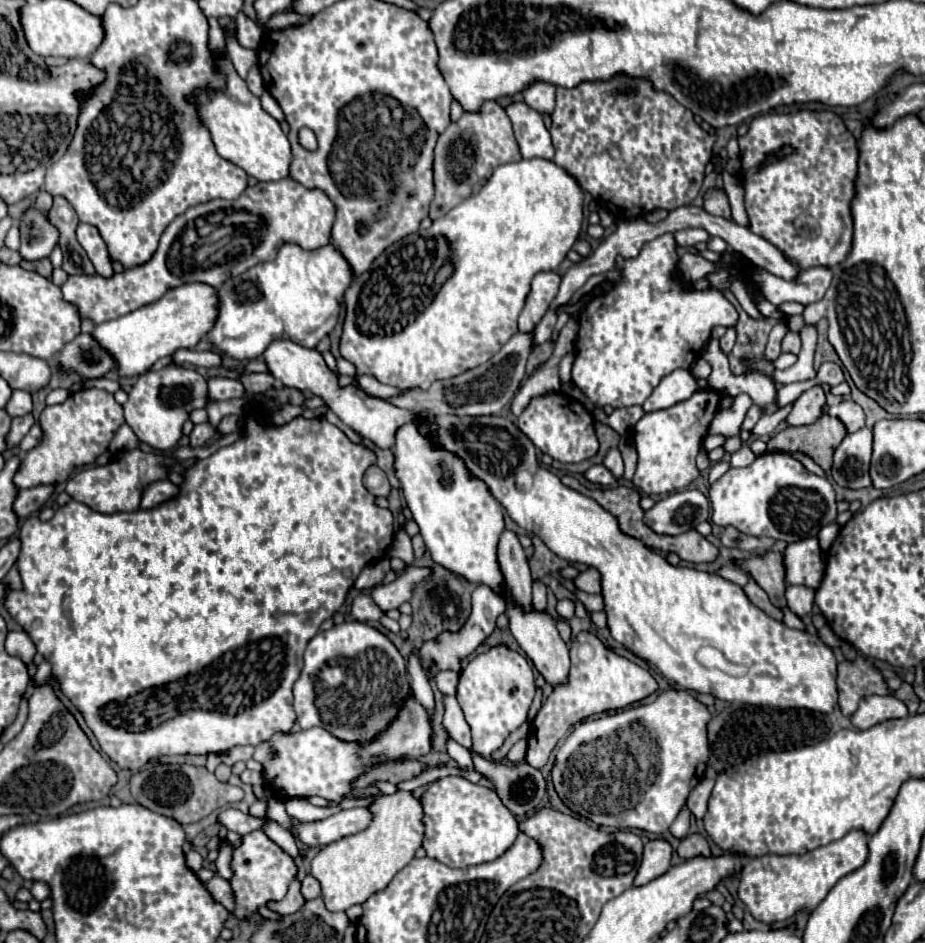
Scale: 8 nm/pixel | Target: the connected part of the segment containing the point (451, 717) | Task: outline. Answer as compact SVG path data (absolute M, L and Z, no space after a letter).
M448 697L444 699L444 727L450 733L450 737L460 743L462 747L466 747L468 751L472 751L472 733L470 733L470 725L464 719L464 713L456 701L456 697Z

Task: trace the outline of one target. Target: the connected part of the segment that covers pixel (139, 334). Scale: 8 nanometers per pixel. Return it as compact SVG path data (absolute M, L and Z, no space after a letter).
M190 283L166 291L158 301L142 305L118 319L104 321L92 329L94 341L116 361L120 377L132 377L148 371L160 357L172 355L180 347L194 347L204 337L218 315L216 289L204 283Z

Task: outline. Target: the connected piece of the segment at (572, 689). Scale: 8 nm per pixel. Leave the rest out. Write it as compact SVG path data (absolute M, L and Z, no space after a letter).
M582 631L572 639L570 659L572 659L572 665L570 665L568 681L564 685L554 687L552 695L546 699L546 703L542 705L542 709L530 723L526 761L536 769L546 765L552 749L568 733L568 729L574 723L578 723L594 713L628 707L658 689L658 683L646 669L642 669L640 665L628 661L626 657L620 657L614 651L610 651L590 631Z

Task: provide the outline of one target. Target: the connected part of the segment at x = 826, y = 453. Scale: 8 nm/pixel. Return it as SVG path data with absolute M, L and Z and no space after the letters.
M824 413L816 423L804 427L786 427L776 437L772 437L766 445L768 451L784 451L784 453L806 453L812 461L816 461L824 471L832 467L832 453L846 437L846 427L840 419Z

